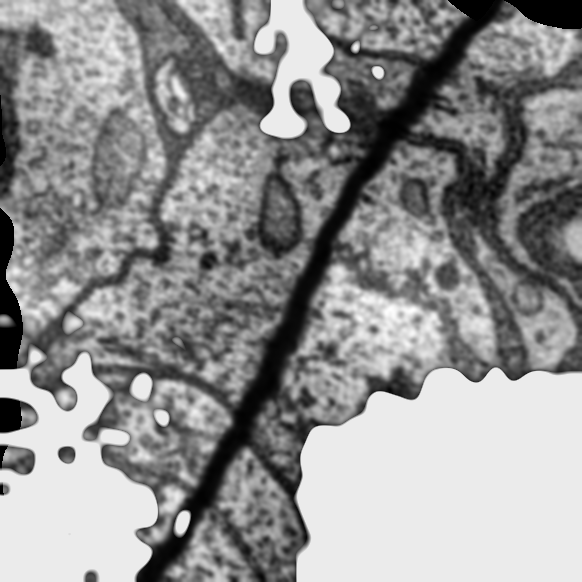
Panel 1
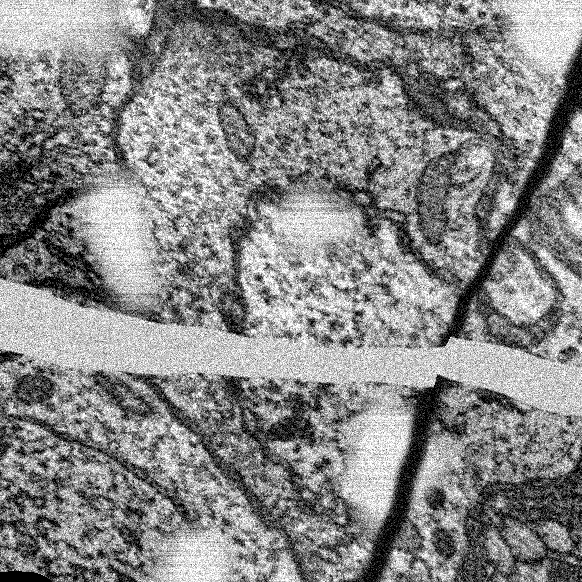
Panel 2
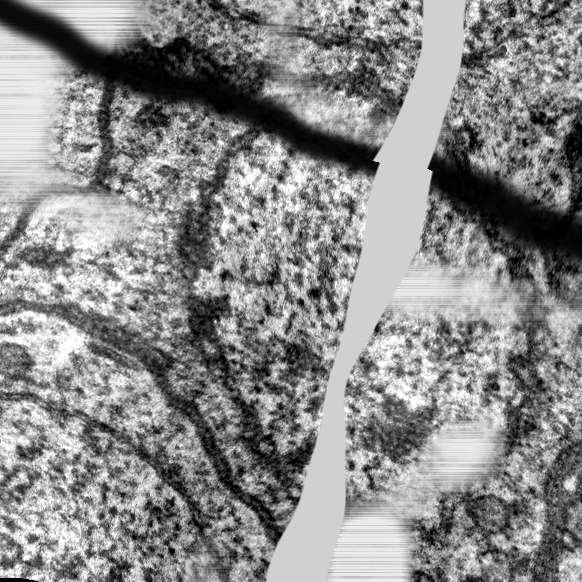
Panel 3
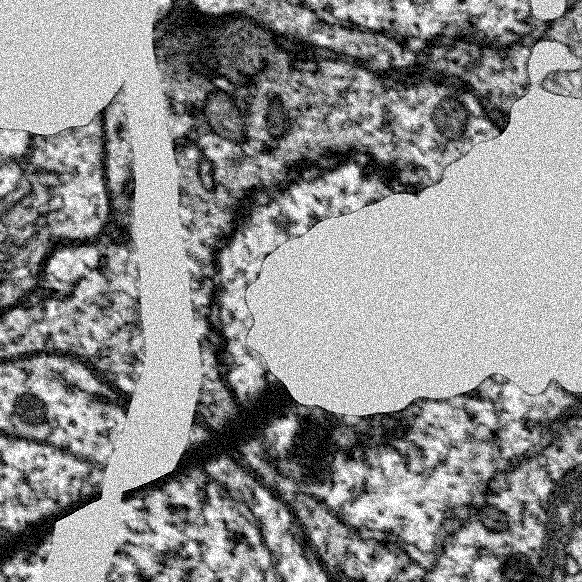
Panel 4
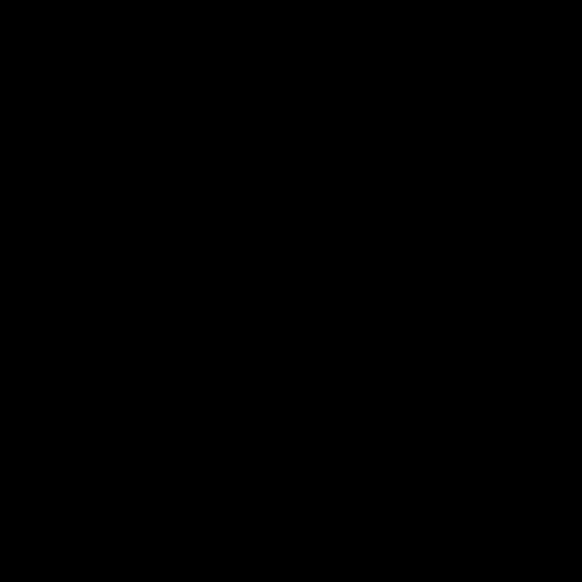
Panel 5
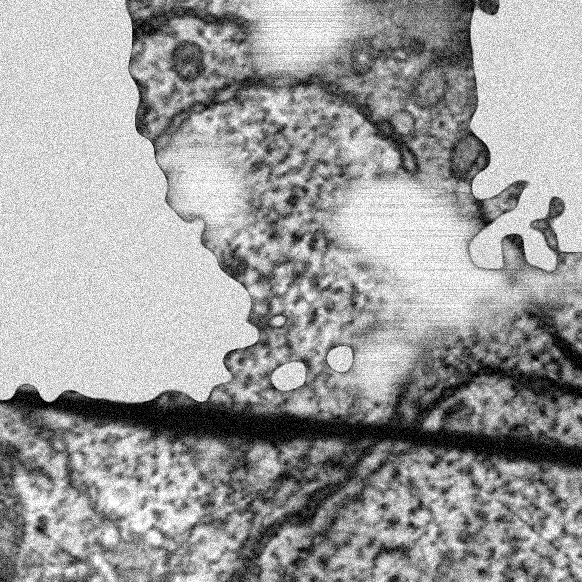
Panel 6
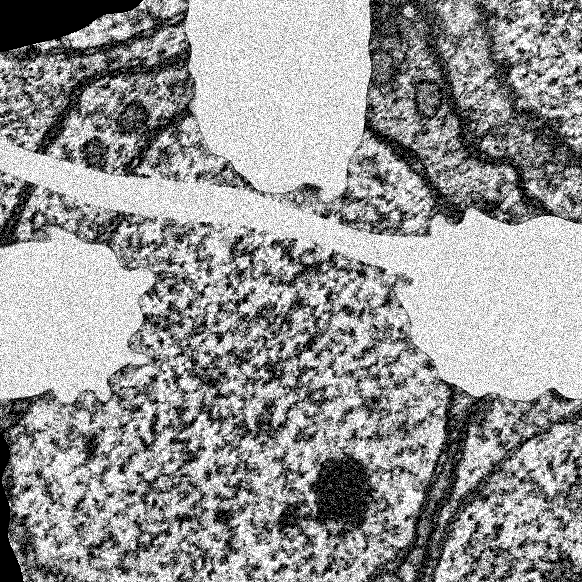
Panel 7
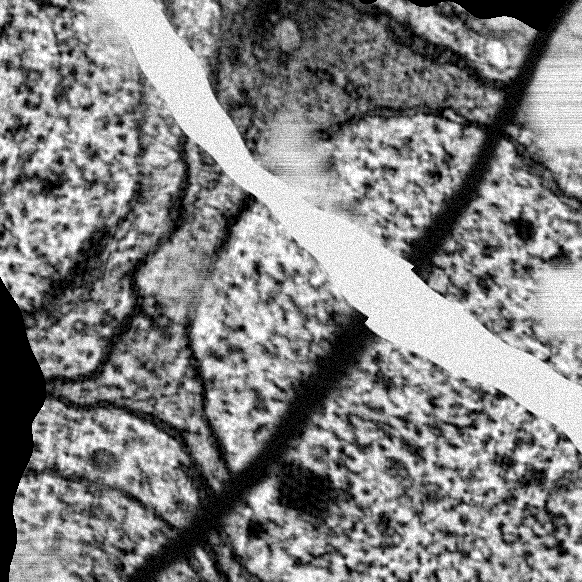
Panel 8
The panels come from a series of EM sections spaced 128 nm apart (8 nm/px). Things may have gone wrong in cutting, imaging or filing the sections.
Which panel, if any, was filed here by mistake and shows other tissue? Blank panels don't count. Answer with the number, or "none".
none

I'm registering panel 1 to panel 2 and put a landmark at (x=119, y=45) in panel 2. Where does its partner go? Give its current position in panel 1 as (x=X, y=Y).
(x=155, y=104)

